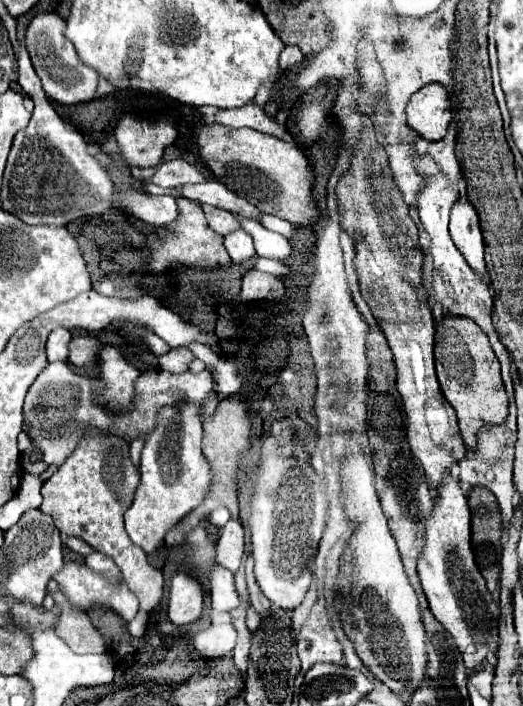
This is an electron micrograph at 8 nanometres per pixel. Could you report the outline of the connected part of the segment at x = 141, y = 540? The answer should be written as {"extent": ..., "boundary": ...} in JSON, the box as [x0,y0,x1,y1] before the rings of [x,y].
{"extent":[126,401,212,553],"boundary":[[[192,401],[174,405],[176,409],[162,409],[156,429],[146,437],[140,463],[140,485],[132,507],[126,511],[126,531],[138,547],[146,553],[156,551],[166,533],[184,517],[188,509],[196,509],[212,485],[212,465],[206,461],[200,449],[202,425],[198,407]]]}

